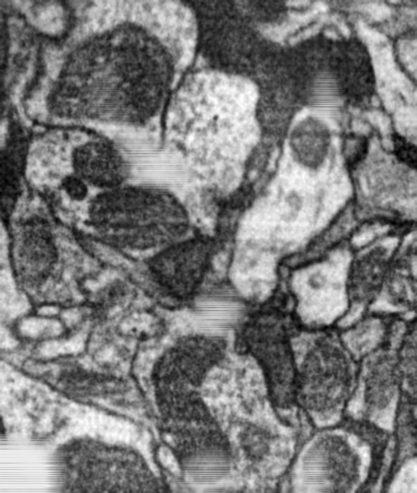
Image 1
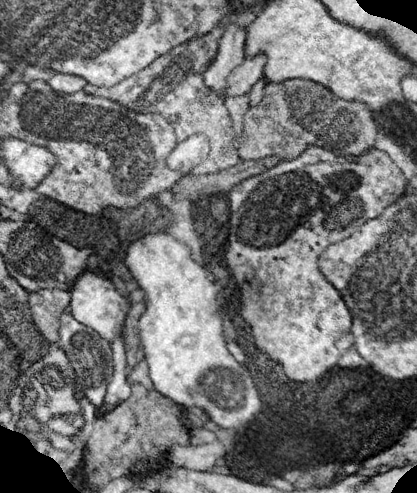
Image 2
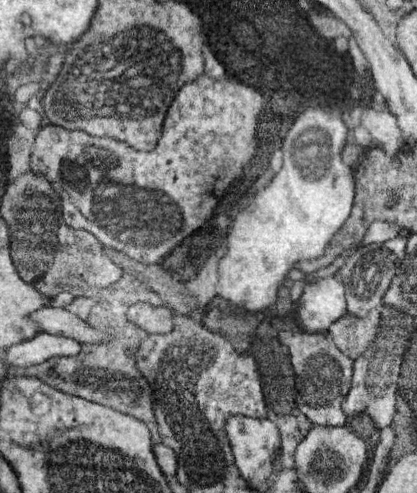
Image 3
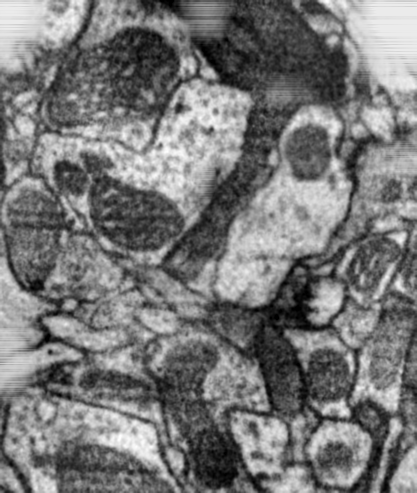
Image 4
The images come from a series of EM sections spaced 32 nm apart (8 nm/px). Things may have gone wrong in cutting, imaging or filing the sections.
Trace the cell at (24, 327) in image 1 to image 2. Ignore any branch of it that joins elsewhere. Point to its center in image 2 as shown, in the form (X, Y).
(242, 77)

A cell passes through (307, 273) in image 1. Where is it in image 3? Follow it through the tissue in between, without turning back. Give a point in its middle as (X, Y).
(323, 303)

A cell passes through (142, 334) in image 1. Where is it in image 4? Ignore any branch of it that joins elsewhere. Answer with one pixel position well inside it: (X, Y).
(161, 322)

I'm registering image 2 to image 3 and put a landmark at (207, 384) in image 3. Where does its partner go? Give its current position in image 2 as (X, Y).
(100, 162)

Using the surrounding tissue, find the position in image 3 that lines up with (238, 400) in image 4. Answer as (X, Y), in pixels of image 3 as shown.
(232, 401)

